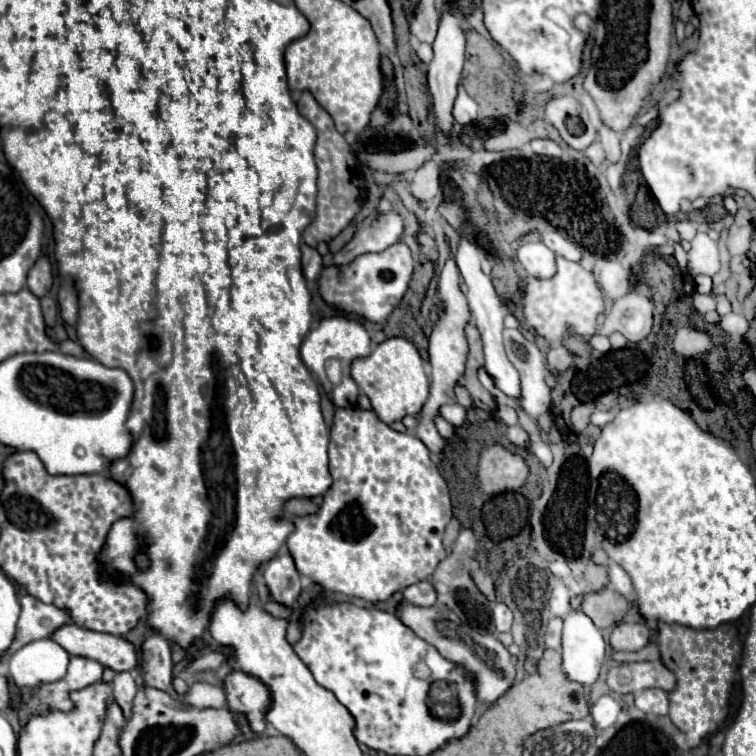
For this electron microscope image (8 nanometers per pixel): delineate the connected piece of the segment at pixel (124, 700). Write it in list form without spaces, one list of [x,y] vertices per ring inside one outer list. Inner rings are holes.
[[[128,671],[116,673],[116,675],[114,675],[114,681],[112,681],[112,689],[114,689],[114,699],[116,699],[118,705],[122,707],[124,715],[130,715],[132,699],[134,699],[134,695],[136,695],[136,691],[138,691],[132,673],[128,673]]]

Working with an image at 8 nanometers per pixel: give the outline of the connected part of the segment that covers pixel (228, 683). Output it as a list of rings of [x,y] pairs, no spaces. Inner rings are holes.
[[[230,671],[222,681],[222,691],[226,695],[226,707],[236,715],[236,719],[246,721],[248,729],[260,735],[266,729],[264,715],[272,707],[272,695],[260,679],[244,671]]]

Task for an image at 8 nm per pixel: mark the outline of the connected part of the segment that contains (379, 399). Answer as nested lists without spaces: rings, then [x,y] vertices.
[[[392,337],[382,341],[368,357],[352,363],[352,379],[366,393],[372,403],[372,411],[384,421],[402,421],[406,415],[416,415],[428,399],[430,379],[424,371],[424,361],[416,347],[404,337]]]

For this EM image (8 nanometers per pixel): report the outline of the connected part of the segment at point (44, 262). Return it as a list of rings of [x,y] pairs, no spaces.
[[[40,257],[36,261],[36,265],[32,267],[32,271],[28,273],[28,283],[26,287],[36,295],[36,297],[44,297],[48,295],[50,287],[52,287],[52,267],[48,257]]]

